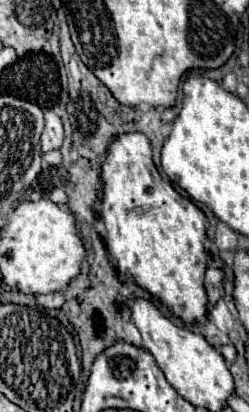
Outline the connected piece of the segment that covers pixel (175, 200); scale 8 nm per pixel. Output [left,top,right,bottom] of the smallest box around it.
[101,132,209,324]

